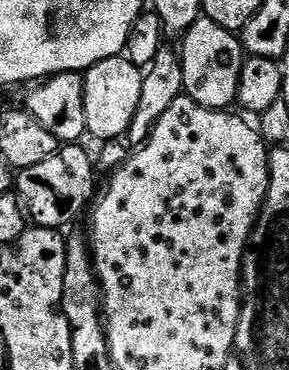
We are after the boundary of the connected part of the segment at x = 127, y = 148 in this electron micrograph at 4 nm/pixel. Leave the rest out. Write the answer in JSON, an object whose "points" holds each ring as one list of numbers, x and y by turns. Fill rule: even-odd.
{"points":[[164,44,154,55,154,63,147,66,144,78,142,79,142,99,138,99,138,111,134,111,134,119,130,119,130,127,122,131,114,139,103,142,99,146,100,157,98,153,98,165,101,170,114,171,126,159,134,156,139,149,148,141,148,136,154,131,158,119,170,111,170,103,178,99,184,93,184,76,182,75,182,59,180,58,181,50,179,48,171,49,171,44],[104,168,104,169,103,169]]}

